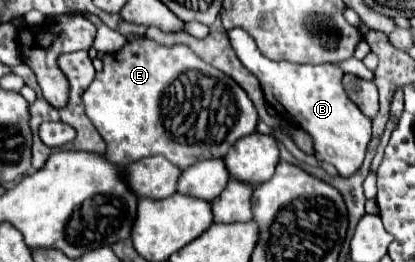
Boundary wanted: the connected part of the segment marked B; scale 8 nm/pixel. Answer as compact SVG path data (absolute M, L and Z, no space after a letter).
M242 28L228 32L232 48L240 62L258 78L266 102L288 124L296 124L314 138L314 156L332 164L340 176L352 176L364 162L366 146L372 138L372 120L346 96L342 88L342 70L334 64L292 64L274 62L258 52L256 42Z

